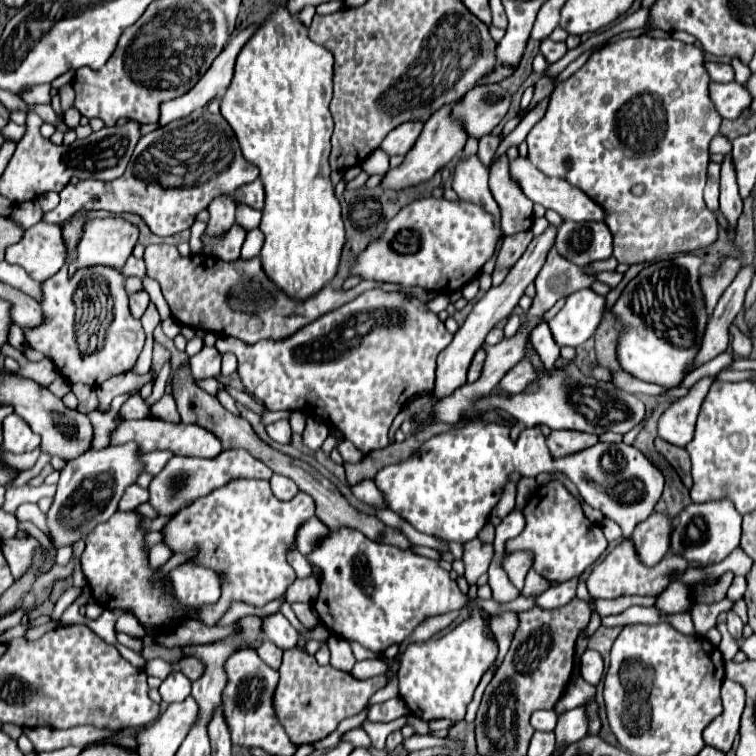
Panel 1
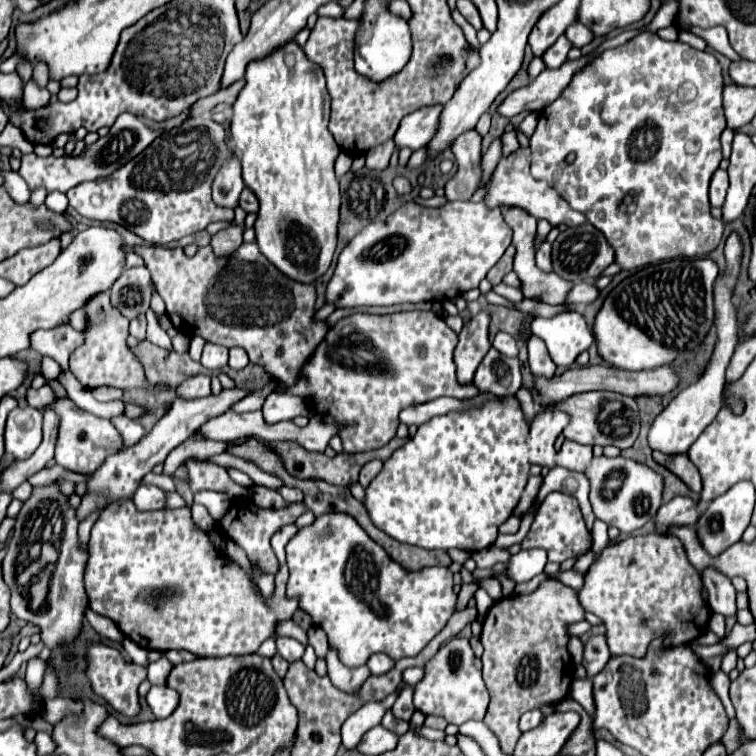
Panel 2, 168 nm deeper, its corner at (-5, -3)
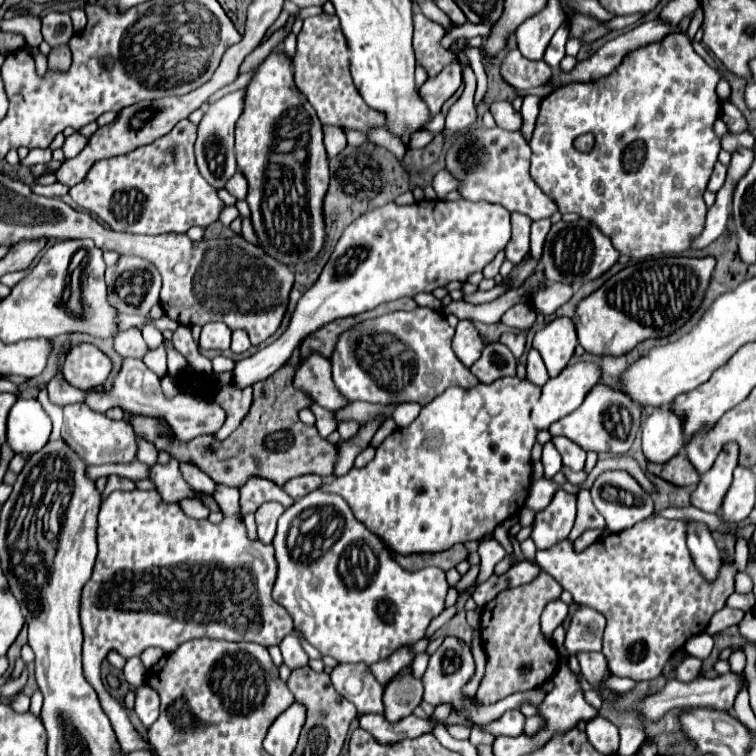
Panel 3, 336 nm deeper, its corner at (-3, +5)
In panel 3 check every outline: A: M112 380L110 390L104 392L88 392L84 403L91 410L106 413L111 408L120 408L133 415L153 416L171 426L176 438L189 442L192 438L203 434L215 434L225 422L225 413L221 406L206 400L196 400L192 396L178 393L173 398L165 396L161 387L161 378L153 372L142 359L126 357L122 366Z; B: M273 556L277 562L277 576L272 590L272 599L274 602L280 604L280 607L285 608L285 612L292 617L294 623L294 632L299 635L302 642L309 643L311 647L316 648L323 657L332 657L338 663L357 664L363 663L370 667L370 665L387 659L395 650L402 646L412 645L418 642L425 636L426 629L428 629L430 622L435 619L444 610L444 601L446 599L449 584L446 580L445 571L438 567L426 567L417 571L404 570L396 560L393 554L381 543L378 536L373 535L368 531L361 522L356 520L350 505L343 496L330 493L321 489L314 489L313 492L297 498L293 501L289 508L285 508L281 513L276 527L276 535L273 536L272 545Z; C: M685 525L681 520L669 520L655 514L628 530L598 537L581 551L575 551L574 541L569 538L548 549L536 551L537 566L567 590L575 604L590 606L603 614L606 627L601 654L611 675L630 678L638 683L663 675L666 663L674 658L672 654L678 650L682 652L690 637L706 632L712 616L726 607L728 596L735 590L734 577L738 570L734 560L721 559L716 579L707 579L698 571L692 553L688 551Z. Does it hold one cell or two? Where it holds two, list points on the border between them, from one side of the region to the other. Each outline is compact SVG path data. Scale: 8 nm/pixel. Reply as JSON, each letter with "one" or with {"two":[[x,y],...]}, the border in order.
{"A":"one","B":"one","C":"one"}

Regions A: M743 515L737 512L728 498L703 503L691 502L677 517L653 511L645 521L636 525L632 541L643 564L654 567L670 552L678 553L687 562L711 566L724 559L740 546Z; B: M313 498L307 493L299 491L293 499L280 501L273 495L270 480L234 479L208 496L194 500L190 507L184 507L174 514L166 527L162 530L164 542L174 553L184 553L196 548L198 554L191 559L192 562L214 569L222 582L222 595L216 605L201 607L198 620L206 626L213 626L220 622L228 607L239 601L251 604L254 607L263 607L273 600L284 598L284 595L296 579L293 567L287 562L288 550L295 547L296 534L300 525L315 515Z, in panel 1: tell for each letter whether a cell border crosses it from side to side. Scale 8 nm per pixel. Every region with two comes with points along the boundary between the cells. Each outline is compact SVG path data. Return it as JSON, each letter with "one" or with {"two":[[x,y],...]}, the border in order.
{"A":{"two":[[674,518],[672,530],[669,534],[670,551]]},"B":"one"}

